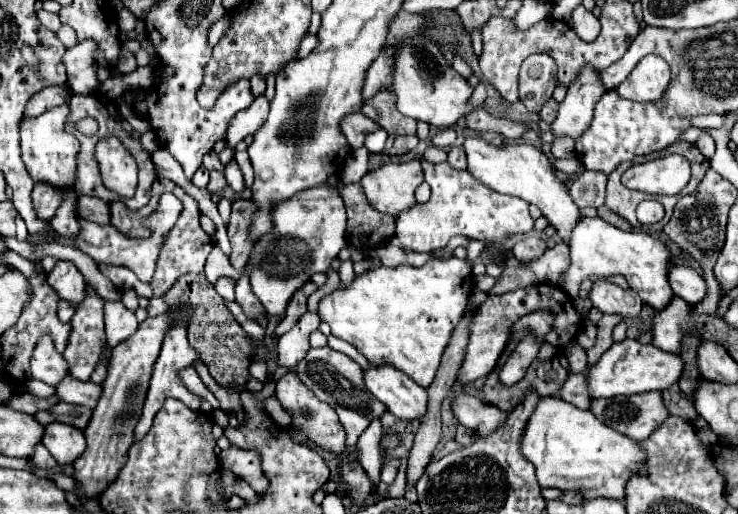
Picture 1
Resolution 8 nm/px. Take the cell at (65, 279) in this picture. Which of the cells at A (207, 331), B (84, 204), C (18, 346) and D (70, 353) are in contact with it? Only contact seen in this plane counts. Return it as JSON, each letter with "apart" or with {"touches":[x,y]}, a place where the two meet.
{"A":"apart","B":"apart","C":{"touches":[52,287]},"D":{"touches":[84,297]}}

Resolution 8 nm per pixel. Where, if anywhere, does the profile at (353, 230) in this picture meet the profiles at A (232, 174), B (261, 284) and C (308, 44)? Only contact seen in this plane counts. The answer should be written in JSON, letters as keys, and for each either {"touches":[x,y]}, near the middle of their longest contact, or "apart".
{"A":"apart","B":{"touches":[345,229]},"C":"apart"}

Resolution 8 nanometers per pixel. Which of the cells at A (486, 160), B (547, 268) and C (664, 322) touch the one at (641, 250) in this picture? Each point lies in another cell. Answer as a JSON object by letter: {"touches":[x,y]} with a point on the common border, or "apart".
{"A":{"touches":[572,227]},"B":{"touches":[569,261]},"C":{"touches":[666,305]}}

